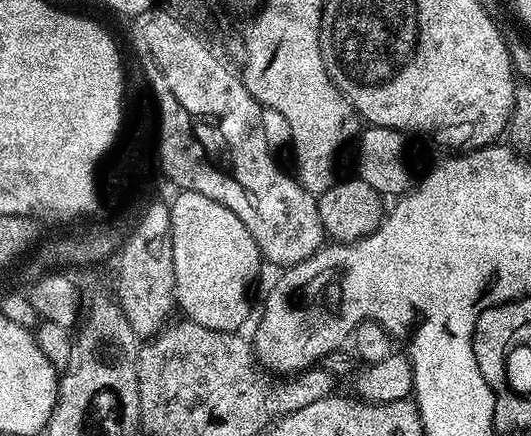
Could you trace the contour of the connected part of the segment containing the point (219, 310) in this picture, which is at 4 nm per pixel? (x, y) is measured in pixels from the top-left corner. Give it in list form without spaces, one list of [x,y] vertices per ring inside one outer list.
[[[198,192],[176,193],[178,196],[171,200],[169,213],[171,214],[171,258],[175,266],[175,304],[181,308],[188,319],[194,320],[201,326],[224,332],[236,332],[244,329],[245,319],[249,316],[249,288],[256,285],[263,257],[255,238],[251,238],[251,230],[227,210],[219,202],[211,198],[203,198]]]

